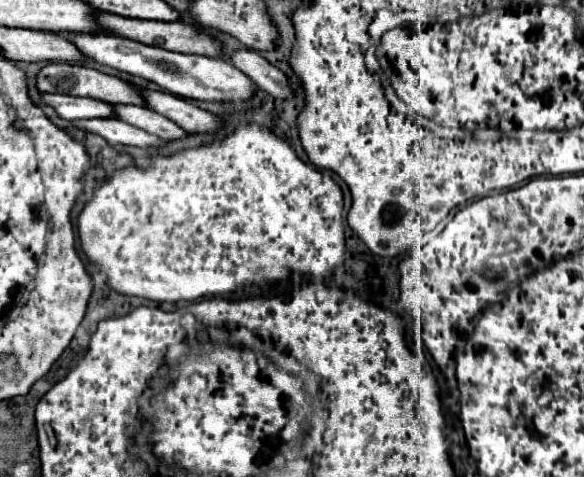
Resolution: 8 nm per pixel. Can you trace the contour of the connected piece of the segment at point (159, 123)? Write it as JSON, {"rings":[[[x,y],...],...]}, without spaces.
{"rings":[[[114,105],[118,119],[140,127],[152,135],[158,135],[166,141],[176,141],[176,139],[184,139],[188,137],[188,133],[178,127],[174,121],[170,121],[168,117],[148,109],[148,107],[138,107],[138,105]]]}

